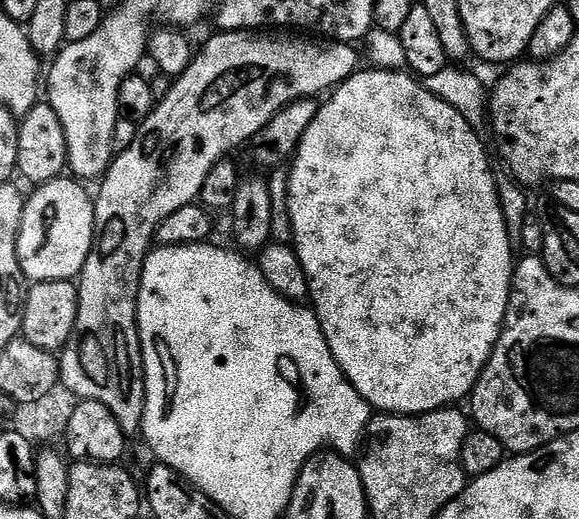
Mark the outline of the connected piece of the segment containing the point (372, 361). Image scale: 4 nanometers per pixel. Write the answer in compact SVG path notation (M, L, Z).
M365 69L359 70L352 75L341 87L337 88L325 100L322 106L319 106L318 116L312 121L312 125L308 125L308 129L304 133L302 140L298 142L296 154L293 156L294 172L289 172L288 186L290 189L290 224L294 230L294 242L292 244L295 251L300 257L300 265L306 274L306 280L310 283L309 302L314 302L312 308L313 314L316 316L318 324L322 327L324 337L328 341L328 349L332 349L332 357L336 357L336 361L340 365L340 369L346 374L348 382L355 387L366 398L367 403L375 412L385 413L390 417L421 417L423 415L432 415L435 411L453 408L458 405L462 398L469 396L474 390L474 386L478 384L478 379L482 375L483 369L486 368L486 362L490 359L490 354L494 352L494 347L498 344L502 337L502 327L506 323L506 310L508 309L508 301L510 300L510 286L514 280L514 269L516 266L516 248L508 241L508 229L504 225L504 213L500 209L500 201L498 200L498 179L494 171L490 168L490 159L486 156L486 147L478 140L478 135L469 127L467 120L462 114L447 103L445 98L433 95L429 91L429 86L423 85L413 74L401 71L384 71L381 69Z

